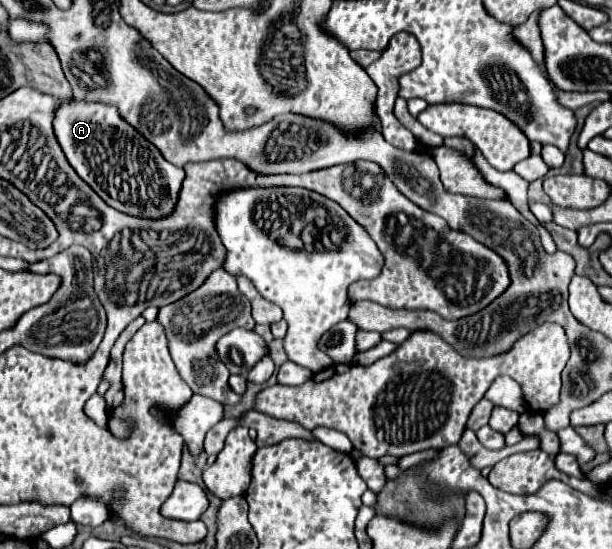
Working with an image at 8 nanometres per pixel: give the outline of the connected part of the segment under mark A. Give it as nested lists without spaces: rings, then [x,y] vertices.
[[[69,98],[67,102],[61,102],[55,110],[53,130],[67,162],[81,176],[81,180],[85,180],[111,208],[139,218],[163,218],[173,212],[185,172],[179,166],[167,162],[163,154],[147,138],[143,138],[143,134],[139,134],[131,124],[121,118],[115,106]]]

